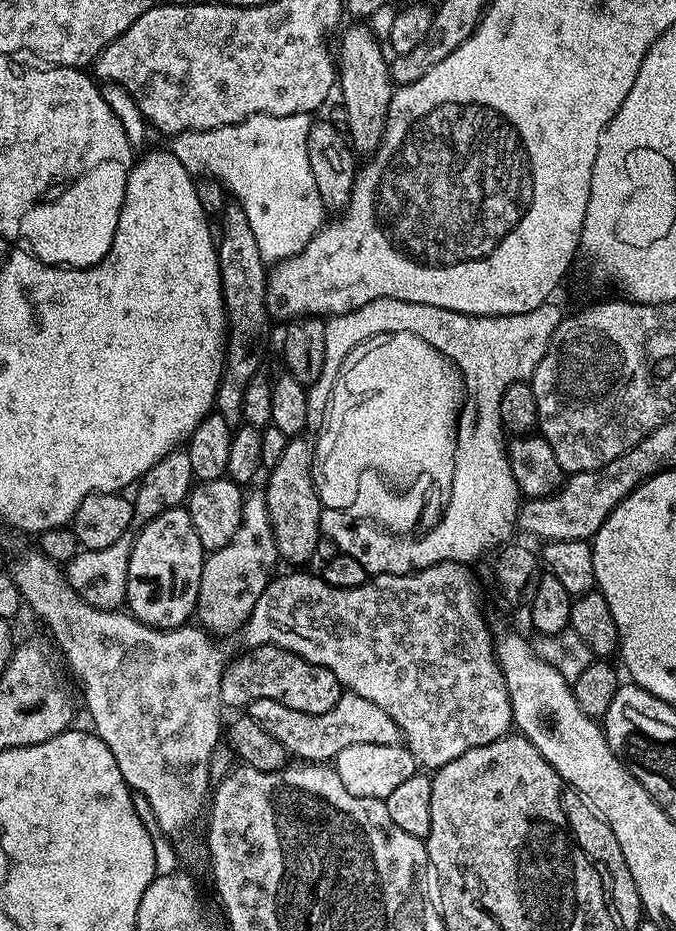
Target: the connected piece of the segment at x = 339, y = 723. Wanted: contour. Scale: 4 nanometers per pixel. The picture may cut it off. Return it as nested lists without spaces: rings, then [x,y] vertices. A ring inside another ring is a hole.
[[[347,690],[341,691],[335,706],[322,714],[306,714],[290,710],[290,706],[274,702],[274,698],[258,698],[248,703],[246,715],[254,718],[254,722],[266,730],[266,734],[274,737],[291,757],[300,762],[332,762],[339,752],[346,750],[346,746],[400,744],[402,740],[400,727],[394,718],[390,718],[390,714],[386,714],[386,710],[378,710],[374,702]]]

